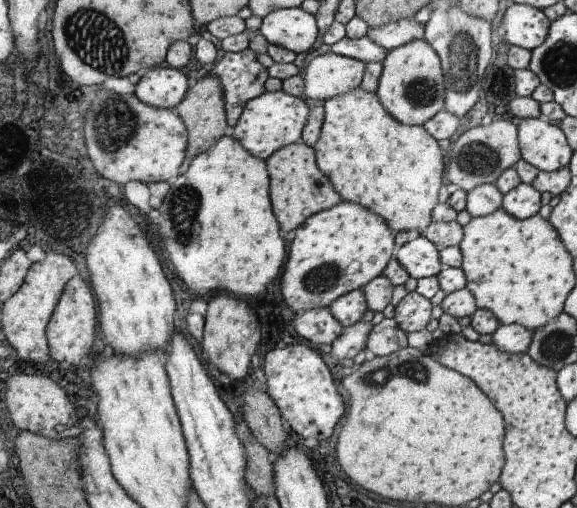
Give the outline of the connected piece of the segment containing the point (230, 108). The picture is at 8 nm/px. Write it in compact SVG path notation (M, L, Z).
M254 51L225 52L209 74L216 76L225 91L225 113L232 130L241 118L245 106L264 92L268 70L264 68Z

